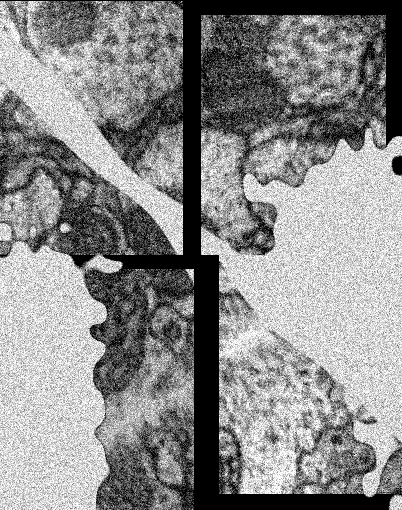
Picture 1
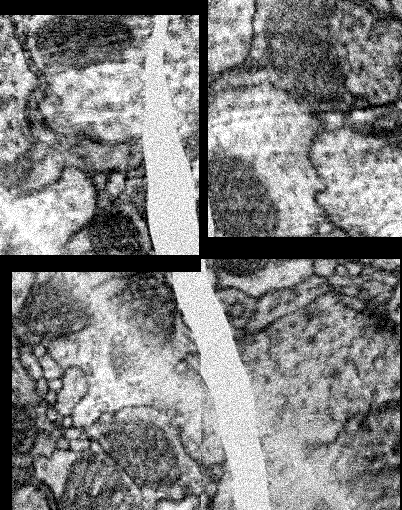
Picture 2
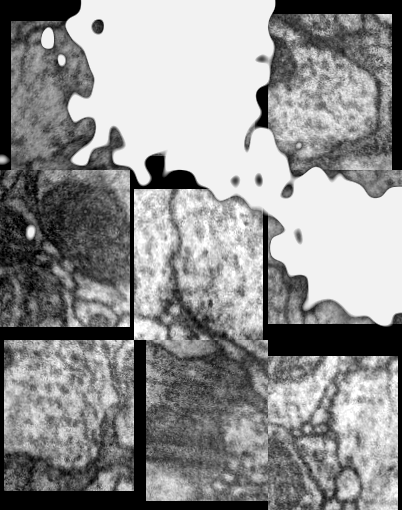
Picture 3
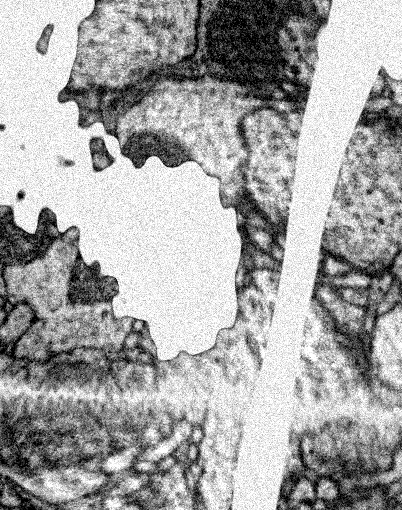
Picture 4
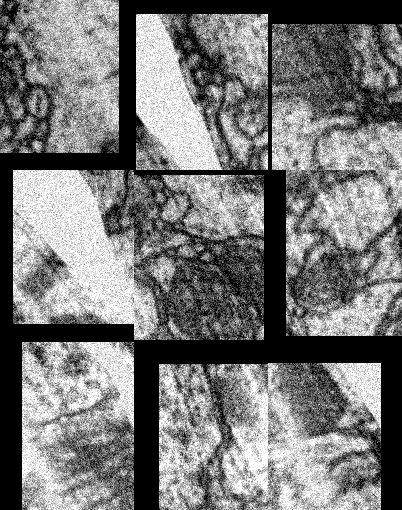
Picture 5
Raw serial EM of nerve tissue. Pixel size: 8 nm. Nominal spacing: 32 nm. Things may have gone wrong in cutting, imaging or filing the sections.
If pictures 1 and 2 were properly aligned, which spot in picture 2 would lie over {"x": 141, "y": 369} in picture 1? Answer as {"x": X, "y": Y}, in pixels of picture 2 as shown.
{"x": 171, "y": 348}

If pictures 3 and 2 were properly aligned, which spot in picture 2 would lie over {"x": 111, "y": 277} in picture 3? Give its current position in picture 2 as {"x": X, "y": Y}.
{"x": 249, "y": 266}

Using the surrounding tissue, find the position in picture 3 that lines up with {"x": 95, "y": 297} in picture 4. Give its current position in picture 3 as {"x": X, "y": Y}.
{"x": 276, "y": 377}

